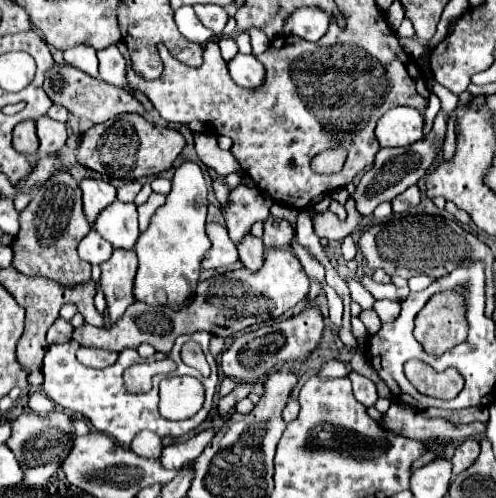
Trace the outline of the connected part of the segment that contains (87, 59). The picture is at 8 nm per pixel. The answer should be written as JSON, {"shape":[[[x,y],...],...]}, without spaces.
{"shape":[[[76,46],[64,52],[64,60],[70,66],[80,68],[82,72],[86,72],[88,76],[96,78],[98,76],[98,58],[96,58],[96,50],[88,48],[88,46]]]}

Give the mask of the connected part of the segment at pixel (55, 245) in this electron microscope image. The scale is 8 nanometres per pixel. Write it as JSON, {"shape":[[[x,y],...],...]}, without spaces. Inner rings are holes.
{"shape":[[[58,172],[32,192],[30,204],[20,214],[20,232],[12,242],[12,268],[26,276],[46,276],[60,284],[80,284],[90,280],[90,264],[76,256],[76,244],[90,232],[90,224],[82,212],[78,182],[68,172]]]}

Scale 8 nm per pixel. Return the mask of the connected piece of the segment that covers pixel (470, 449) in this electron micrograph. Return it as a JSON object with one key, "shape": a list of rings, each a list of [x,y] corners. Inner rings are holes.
{"shape":[[[468,438],[462,444],[456,446],[454,456],[452,456],[452,464],[454,464],[454,474],[464,472],[466,468],[470,468],[474,464],[474,460],[480,454],[480,444],[476,438]]]}

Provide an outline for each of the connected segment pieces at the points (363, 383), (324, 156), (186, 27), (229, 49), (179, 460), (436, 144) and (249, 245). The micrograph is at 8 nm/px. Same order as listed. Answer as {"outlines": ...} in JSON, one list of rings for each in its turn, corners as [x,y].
{"outlines":[[[[350,372],[350,374],[348,374],[348,378],[352,380],[356,400],[358,400],[358,402],[362,402],[362,404],[366,404],[366,406],[374,406],[374,402],[378,400],[376,384],[374,384],[370,378],[366,378],[366,376],[358,374],[358,372]]],[[[336,146],[336,148],[328,148],[316,154],[310,166],[312,170],[322,170],[322,174],[336,174],[342,170],[344,160],[346,160],[346,150],[342,146]]],[[[190,6],[180,8],[174,14],[174,22],[176,22],[180,34],[184,38],[188,38],[190,42],[196,42],[196,44],[202,44],[204,46],[214,36],[212,30],[208,30],[206,26],[202,26],[202,22],[196,18],[196,12]]],[[[232,36],[218,40],[218,46],[220,46],[220,50],[222,50],[222,58],[224,58],[224,60],[232,60],[232,56],[238,54],[238,46],[236,46],[236,42],[234,42]]],[[[204,428],[196,436],[184,440],[184,442],[166,446],[162,450],[162,466],[164,468],[182,468],[186,462],[198,458],[204,452],[204,448],[212,442],[214,436],[216,436],[214,428]]],[[[444,110],[438,112],[438,116],[434,118],[434,126],[430,130],[430,134],[426,134],[422,140],[406,146],[406,148],[380,148],[378,154],[376,154],[376,160],[374,160],[374,166],[362,176],[360,184],[356,186],[356,192],[354,192],[354,200],[356,200],[356,206],[358,210],[368,216],[374,212],[374,208],[384,202],[384,200],[392,200],[394,196],[398,196],[400,192],[404,192],[408,186],[412,184],[418,184],[428,168],[432,166],[434,158],[442,152],[442,146],[444,146],[444,138],[446,138],[446,126],[448,126],[448,120],[450,120],[450,114],[446,114]]],[[[248,234],[240,244],[238,244],[238,252],[240,252],[240,262],[244,268],[248,268],[250,272],[256,272],[262,264],[264,264],[264,244],[260,238],[254,238],[252,234]]]]}

